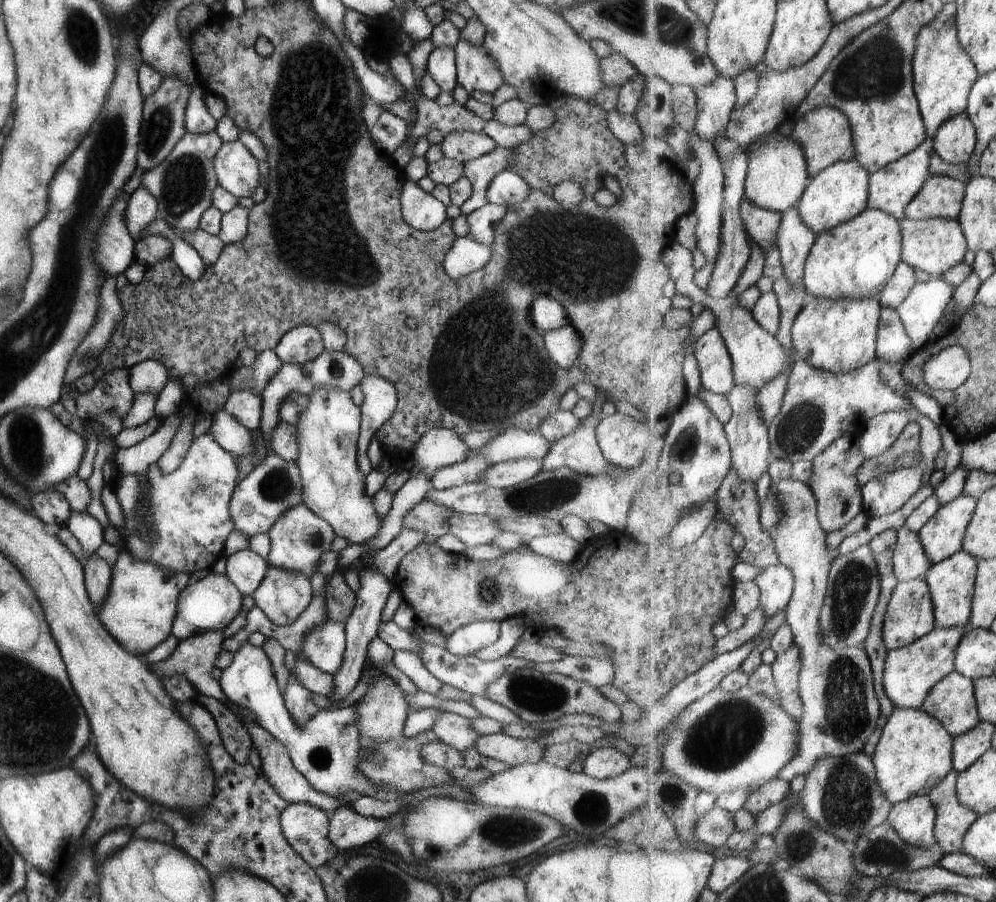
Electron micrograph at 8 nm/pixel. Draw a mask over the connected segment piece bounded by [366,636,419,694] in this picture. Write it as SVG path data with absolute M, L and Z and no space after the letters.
M376 636L369 640L366 660L370 666L380 669L402 690L403 693L417 693L416 686L392 663L394 650Z

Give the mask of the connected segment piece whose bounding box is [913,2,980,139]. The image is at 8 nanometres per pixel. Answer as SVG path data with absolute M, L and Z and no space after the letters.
M956 2L945 3L939 16L918 36L913 59L916 97L920 104L928 138L932 139L944 122L966 112L970 92L980 77L976 64L960 43L956 27L957 11Z

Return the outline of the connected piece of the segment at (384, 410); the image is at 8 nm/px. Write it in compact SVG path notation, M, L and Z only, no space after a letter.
M363 375L358 384L364 394L360 404L360 425L356 440L356 463L365 476L374 466L369 462L366 448L377 429L394 413L396 390L384 378L377 375Z

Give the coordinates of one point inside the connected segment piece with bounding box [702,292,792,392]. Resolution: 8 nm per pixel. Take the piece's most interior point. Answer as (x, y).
(758, 357)

